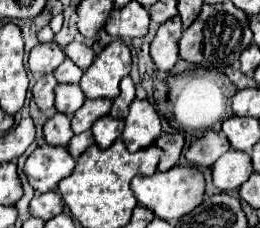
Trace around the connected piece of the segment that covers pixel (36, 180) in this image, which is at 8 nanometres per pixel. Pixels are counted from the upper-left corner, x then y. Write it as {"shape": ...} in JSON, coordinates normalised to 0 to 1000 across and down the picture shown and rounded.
{"shape":[[[162,632],[100,693],[92,763],[131,833],[192,842],[238,781],[277,763],[285,719],[292,711],[254,640]]]}

